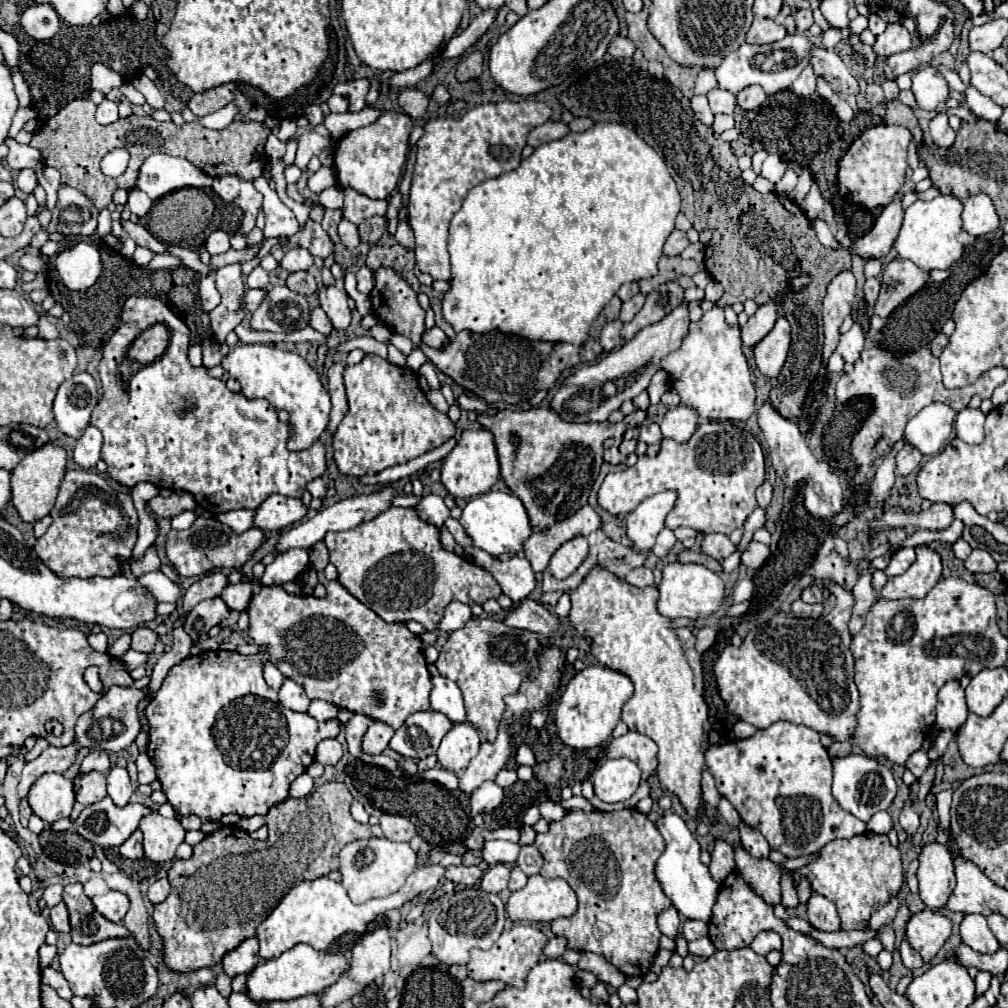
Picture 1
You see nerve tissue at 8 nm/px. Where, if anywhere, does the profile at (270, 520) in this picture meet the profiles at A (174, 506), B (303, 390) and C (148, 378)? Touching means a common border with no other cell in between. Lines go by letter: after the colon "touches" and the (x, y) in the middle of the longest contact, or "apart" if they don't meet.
A: apart
B: apart
C: touches (276, 493)

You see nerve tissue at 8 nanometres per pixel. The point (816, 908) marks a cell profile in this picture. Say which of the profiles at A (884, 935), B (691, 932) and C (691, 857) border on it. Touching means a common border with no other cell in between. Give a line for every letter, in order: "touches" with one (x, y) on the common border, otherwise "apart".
A: apart
B: apart
C: apart

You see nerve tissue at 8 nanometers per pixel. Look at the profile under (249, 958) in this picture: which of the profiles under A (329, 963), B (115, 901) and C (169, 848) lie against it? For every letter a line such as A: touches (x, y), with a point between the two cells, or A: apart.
A: touches (253, 968)
B: apart
C: apart

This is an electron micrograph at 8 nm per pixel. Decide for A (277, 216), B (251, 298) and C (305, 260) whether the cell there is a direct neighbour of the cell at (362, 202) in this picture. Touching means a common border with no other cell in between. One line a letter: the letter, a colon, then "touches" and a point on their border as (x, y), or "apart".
A: apart
B: apart
C: apart

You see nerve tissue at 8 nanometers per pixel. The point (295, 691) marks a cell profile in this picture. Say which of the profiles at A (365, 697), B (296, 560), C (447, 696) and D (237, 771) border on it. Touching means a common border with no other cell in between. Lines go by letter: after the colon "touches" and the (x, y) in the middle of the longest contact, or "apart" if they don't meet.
A: touches (300, 686)
B: apart
C: apart
D: touches (287, 707)

